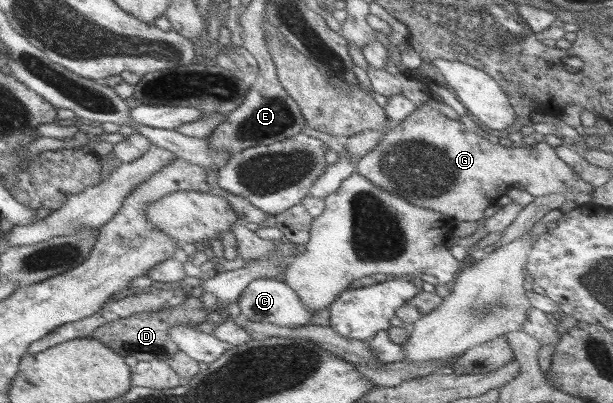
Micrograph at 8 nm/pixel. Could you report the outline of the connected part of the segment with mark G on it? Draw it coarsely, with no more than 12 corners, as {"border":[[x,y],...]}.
{"border":[[436,109],[393,124],[356,172],[477,222],[513,183],[594,187],[545,142],[495,145]]}

